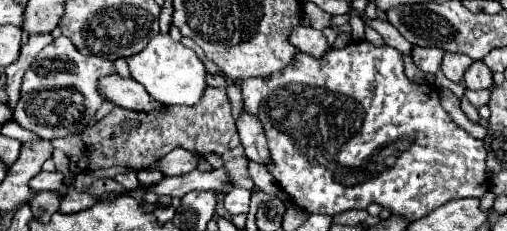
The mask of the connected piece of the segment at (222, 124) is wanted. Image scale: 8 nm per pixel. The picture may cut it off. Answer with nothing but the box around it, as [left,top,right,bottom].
[82,87,252,189]

